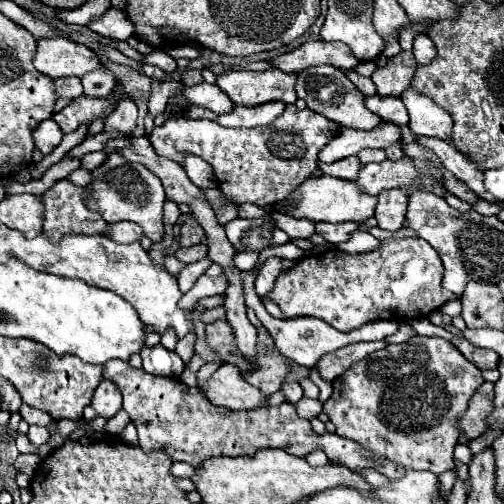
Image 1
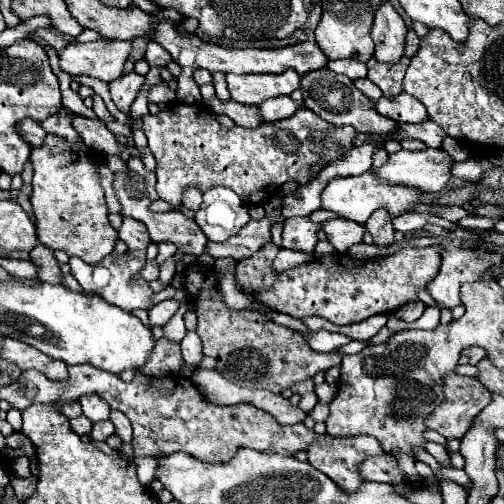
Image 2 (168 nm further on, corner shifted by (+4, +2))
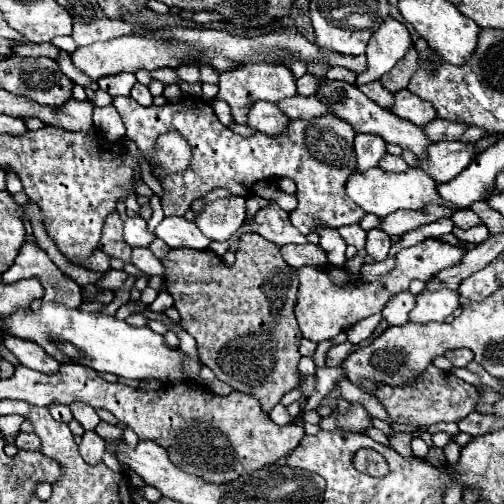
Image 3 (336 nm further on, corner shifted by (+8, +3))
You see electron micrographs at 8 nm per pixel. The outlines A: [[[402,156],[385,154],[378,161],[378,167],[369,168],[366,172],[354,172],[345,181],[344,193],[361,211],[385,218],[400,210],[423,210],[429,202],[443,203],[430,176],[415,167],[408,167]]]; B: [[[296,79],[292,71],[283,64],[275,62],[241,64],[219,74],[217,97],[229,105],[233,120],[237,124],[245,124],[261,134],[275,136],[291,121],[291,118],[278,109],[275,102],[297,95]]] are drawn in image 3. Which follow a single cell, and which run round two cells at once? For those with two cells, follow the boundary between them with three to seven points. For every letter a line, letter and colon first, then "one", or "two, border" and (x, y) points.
A: two, border (378, 167), (392, 171), (401, 171), (408, 167)
B: two, border (274, 103), (258, 100), (248, 110), (245, 123)

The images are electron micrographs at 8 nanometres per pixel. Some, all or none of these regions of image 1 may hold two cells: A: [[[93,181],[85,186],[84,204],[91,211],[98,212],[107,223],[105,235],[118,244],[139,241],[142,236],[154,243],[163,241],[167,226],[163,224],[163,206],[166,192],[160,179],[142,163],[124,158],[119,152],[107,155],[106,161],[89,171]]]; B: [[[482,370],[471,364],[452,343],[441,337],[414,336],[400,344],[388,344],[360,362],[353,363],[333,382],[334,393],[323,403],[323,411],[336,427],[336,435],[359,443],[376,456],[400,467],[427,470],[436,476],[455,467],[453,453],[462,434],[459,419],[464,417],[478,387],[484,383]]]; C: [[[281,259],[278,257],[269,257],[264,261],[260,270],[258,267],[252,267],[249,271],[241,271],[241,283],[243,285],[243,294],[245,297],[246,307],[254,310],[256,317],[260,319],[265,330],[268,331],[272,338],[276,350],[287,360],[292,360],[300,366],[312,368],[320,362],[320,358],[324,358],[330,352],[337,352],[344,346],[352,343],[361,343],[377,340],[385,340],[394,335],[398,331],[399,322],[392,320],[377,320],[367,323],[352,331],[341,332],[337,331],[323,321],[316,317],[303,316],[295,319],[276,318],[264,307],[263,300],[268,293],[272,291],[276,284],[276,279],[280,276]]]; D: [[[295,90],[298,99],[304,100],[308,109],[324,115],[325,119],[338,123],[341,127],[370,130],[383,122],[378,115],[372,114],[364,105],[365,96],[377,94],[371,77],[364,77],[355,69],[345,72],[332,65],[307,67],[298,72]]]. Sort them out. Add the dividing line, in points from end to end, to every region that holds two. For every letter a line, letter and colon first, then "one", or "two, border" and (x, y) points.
A: two, border (107, 224), (118, 220), (131, 220), (142, 230), (143, 235)
B: one
C: two, border (259, 270), (254, 279), (254, 290), (263, 299)
D: two, border (345, 72), (345, 76), (364, 96)

